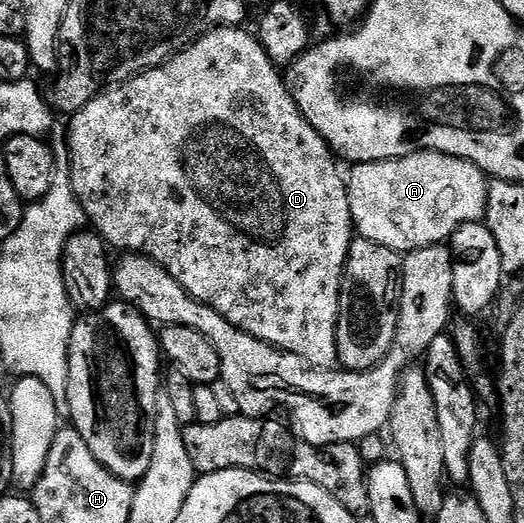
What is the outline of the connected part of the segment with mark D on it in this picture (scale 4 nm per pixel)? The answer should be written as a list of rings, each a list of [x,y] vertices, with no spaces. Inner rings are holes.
[[[243,26],[215,27],[213,31],[207,31],[195,43],[185,47],[182,51],[176,52],[162,66],[152,67],[148,71],[143,71],[140,75],[134,76],[133,79],[128,79],[122,85],[109,86],[107,89],[101,91],[99,95],[95,95],[83,109],[71,116],[69,123],[72,124],[68,127],[66,142],[68,144],[72,188],[82,205],[84,218],[90,224],[91,230],[95,231],[97,235],[101,235],[109,248],[116,249],[116,247],[124,247],[120,249],[128,253],[139,253],[148,259],[152,259],[158,265],[162,265],[162,269],[166,269],[166,273],[170,273],[170,277],[174,277],[174,281],[178,281],[178,285],[182,285],[182,289],[186,289],[186,293],[190,297],[194,297],[200,303],[205,303],[207,307],[214,309],[214,313],[222,313],[222,317],[226,317],[226,321],[230,321],[230,325],[234,325],[238,329],[242,329],[246,333],[258,337],[263,343],[268,343],[272,347],[279,347],[282,351],[289,351],[298,357],[302,357],[312,367],[332,369],[338,363],[336,357],[338,353],[336,330],[338,329],[338,317],[340,316],[340,286],[342,285],[342,277],[344,276],[344,266],[348,260],[348,250],[354,238],[350,201],[348,200],[348,184],[342,171],[340,175],[339,165],[341,166],[341,164],[338,162],[332,148],[329,147],[328,142],[318,133],[318,129],[314,129],[314,125],[310,125],[310,121],[306,121],[306,117],[300,112],[296,102],[293,101],[291,93],[288,92],[288,84],[285,76],[281,74],[276,64],[270,61],[270,57],[265,53],[264,46],[260,44],[259,38],[253,32],[251,35],[250,32],[244,30]]]

